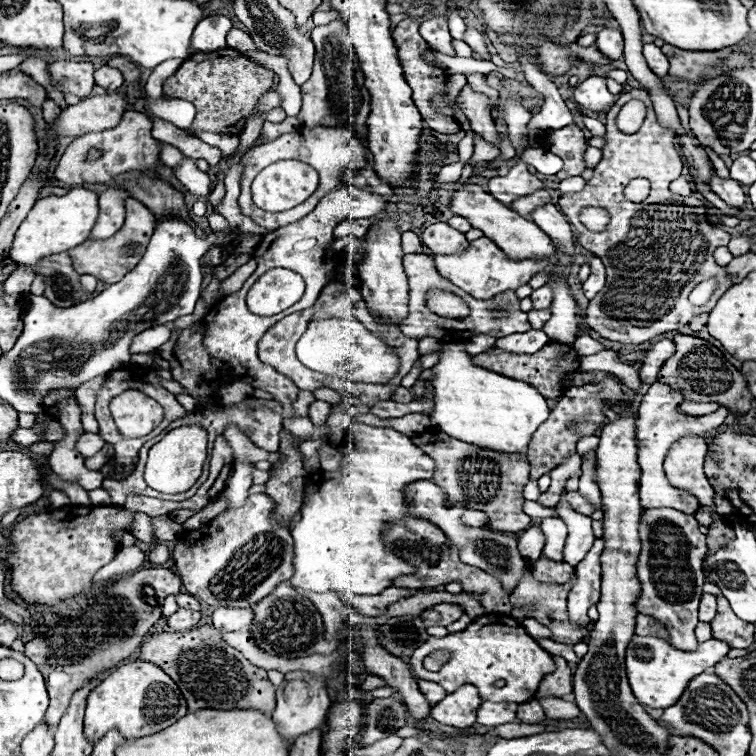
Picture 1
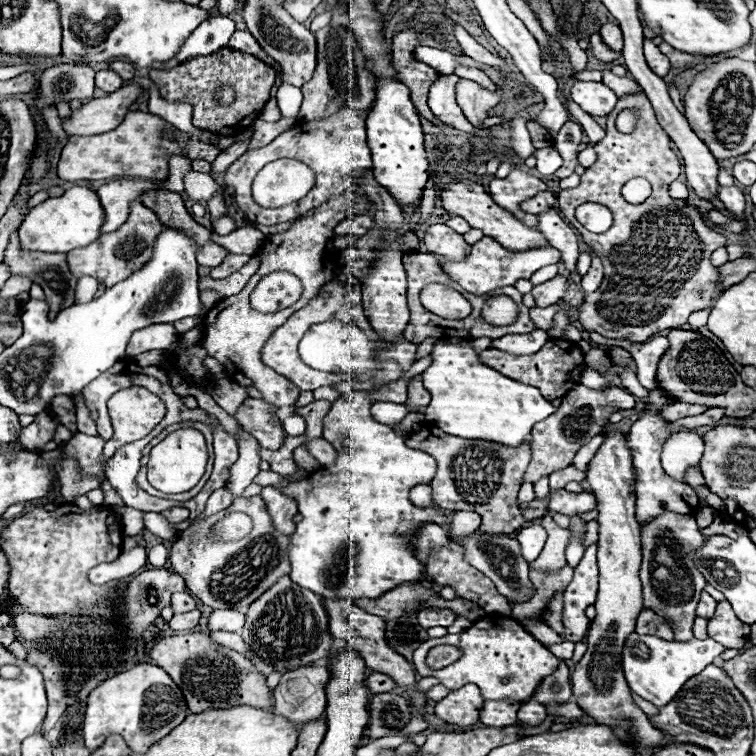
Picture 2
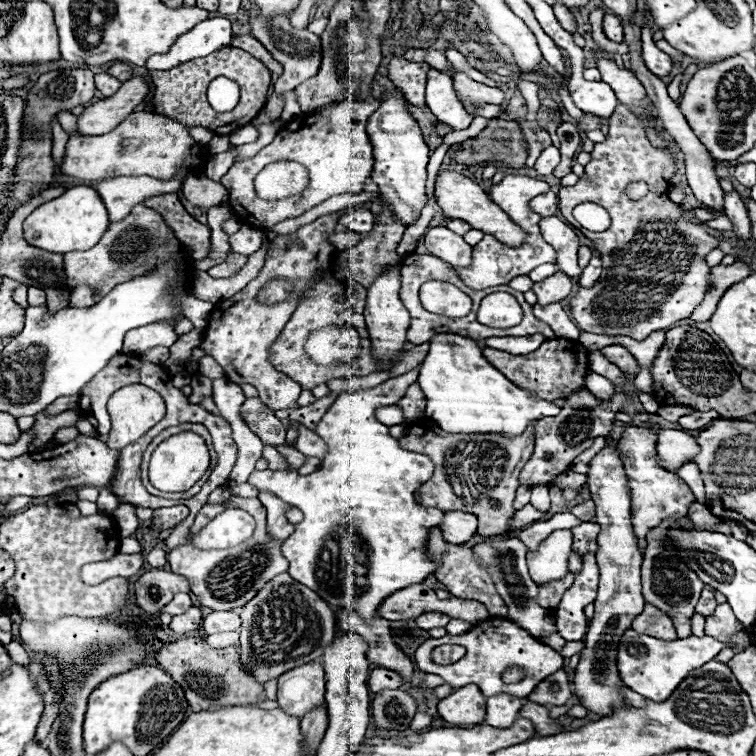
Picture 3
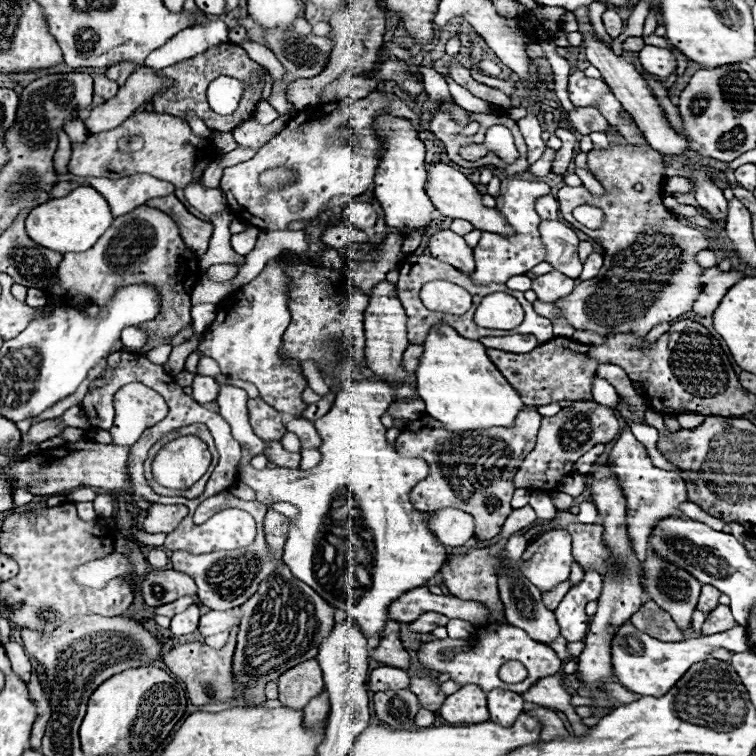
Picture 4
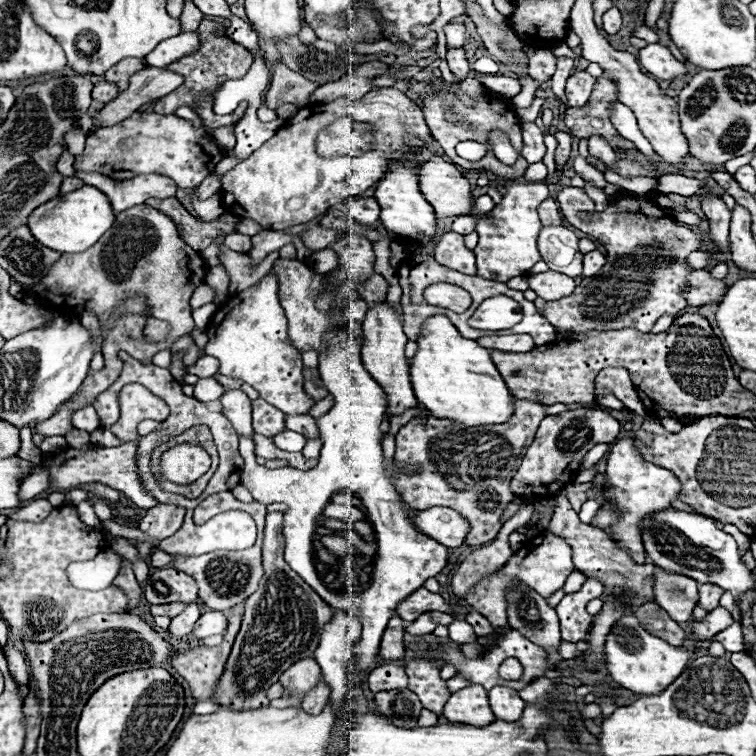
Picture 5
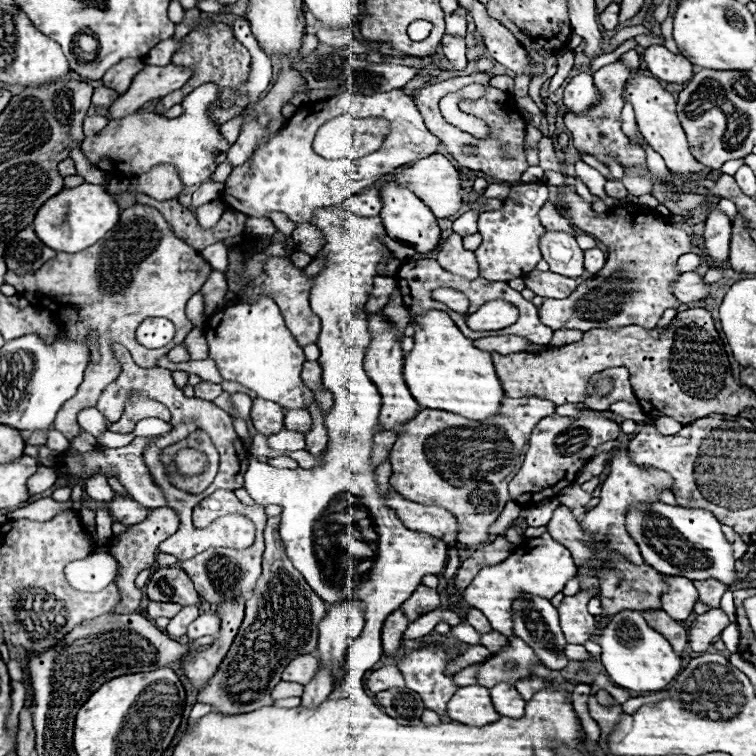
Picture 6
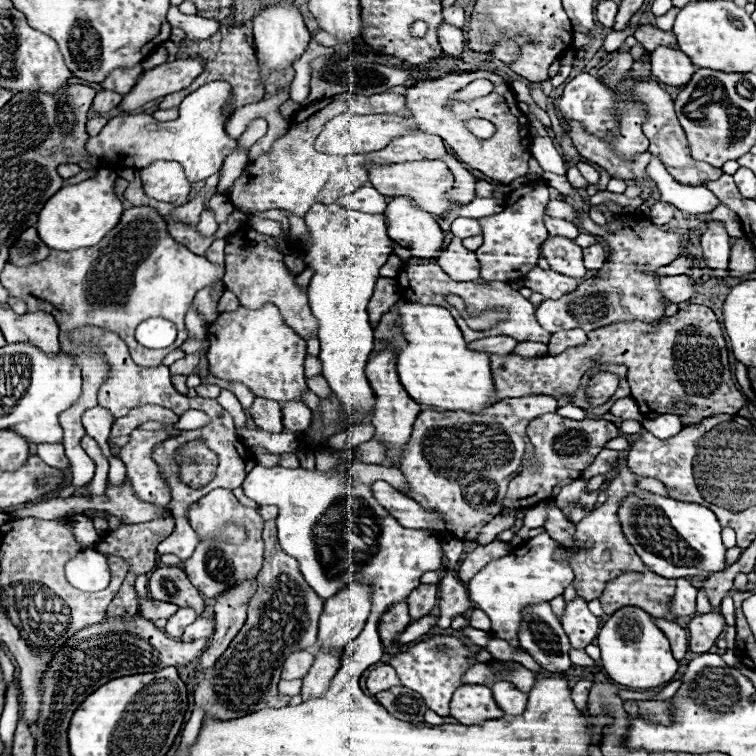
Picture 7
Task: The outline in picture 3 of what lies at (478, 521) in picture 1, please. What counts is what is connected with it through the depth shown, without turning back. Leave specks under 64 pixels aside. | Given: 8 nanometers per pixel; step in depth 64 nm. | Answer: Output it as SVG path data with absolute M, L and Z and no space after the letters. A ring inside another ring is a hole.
M448 510L444 512L444 520L438 528L448 544L466 544L476 534L476 524L478 518L474 514Z

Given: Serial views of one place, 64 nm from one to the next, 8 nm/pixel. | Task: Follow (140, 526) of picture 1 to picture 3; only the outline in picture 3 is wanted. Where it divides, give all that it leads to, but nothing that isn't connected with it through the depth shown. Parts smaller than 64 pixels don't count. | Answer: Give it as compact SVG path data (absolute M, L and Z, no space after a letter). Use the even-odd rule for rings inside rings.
M120 504L114 512L112 512L112 518L118 526L118 534L120 538L126 538L126 536L132 536L138 528L138 518L134 514L134 508L130 504Z

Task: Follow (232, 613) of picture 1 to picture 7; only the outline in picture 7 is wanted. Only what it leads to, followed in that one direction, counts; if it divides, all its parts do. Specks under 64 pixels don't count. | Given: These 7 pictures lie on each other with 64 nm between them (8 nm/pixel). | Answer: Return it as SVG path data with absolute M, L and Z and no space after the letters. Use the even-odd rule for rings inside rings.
M198 616L190 626L186 626L180 640L182 642L192 642L192 640L198 640L198 638L210 638L212 634L214 634L214 622Z

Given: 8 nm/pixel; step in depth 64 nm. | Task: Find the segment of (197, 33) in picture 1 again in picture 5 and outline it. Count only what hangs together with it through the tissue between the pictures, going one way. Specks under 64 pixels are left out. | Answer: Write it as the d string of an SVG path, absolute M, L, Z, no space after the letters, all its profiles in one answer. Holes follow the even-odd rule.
M182 32L178 36L162 40L144 60L146 60L148 66L166 68L174 60L194 52L198 46L200 46L200 42L198 42L198 34L196 32Z

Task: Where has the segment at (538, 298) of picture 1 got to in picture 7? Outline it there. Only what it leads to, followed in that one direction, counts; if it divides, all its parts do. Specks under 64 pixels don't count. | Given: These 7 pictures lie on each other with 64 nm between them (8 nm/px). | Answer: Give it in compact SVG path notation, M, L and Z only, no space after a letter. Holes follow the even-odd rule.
M538 266L538 268L532 268L532 272L528 272L528 276L524 276L524 286L534 292L540 292L544 298L556 300L556 298L572 292L578 286L578 280L562 276L552 270L542 270Z

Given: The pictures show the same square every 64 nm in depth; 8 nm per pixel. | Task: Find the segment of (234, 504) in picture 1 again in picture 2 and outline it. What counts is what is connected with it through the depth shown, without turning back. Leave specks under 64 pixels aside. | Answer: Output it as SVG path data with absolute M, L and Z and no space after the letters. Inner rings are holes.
M238 428L238 452L240 452L240 458L230 468L230 480L226 484L226 488L234 496L240 496L242 490L252 482L252 478L258 472L258 464L260 464L260 454L258 454L260 444L252 440L248 432L242 432L242 428Z

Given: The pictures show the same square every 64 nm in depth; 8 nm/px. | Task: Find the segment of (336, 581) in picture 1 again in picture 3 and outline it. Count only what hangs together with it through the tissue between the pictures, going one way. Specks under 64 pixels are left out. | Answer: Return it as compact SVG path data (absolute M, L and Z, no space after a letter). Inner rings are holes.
M416 368L374 388L342 392L316 426L316 434L320 434L328 444L328 456L312 474L298 476L296 470L256 470L252 472L252 478L248 478L248 484L256 486L260 492L272 492L280 500L304 512L304 520L296 524L292 536L282 544L282 554L290 562L290 576L312 588L332 608L348 606L356 610L364 620L368 620L368 624L374 618L380 618L378 608L384 598L400 588L424 582L436 570L436 562L426 554L426 542L430 528L442 522L444 512L422 508L412 496L416 488L430 480L434 464L424 454L402 450L398 440L388 434L388 426L380 424L374 414L376 408L398 402L406 394L406 388L416 382L418 372L420 370Z

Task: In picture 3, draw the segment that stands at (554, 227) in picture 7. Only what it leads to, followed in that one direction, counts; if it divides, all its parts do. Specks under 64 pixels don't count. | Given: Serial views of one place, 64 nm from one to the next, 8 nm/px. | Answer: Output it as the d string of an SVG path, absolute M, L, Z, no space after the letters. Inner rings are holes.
M554 192L540 194L530 202L530 208L540 216L554 216L558 210L558 196Z

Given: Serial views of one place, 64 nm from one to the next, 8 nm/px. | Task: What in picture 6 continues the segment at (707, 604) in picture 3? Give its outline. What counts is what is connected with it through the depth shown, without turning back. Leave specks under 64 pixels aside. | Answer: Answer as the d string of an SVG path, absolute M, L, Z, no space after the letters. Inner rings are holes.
M720 580L694 581L694 586L697 588L699 600L710 608L718 608L722 594L728 590L728 586L720 584Z

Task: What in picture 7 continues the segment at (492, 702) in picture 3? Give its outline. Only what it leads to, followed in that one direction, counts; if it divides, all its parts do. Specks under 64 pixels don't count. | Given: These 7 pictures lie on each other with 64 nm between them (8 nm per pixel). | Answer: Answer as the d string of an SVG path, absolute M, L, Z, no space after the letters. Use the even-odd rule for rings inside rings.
M506 680L494 682L492 684L492 694L494 694L494 700L498 702L498 706L506 714L514 714L514 716L524 712L526 702L528 702L528 694L524 694L512 682L506 682Z

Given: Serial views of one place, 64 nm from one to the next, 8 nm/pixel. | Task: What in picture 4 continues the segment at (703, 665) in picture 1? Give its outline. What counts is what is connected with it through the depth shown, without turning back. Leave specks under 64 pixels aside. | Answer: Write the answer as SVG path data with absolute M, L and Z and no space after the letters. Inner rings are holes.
M628 620L616 630L616 638L612 640L614 676L630 692L636 692L636 694L642 694L642 696L664 696L680 680L680 676L684 676L684 672L694 662L706 660L706 656L714 648L726 648L730 652L748 650L744 626L736 624L728 632L720 632L720 634L712 634L712 636L700 636L700 638L690 638L690 640L682 640L682 642L662 642L662 640L656 640L656 638L640 632Z

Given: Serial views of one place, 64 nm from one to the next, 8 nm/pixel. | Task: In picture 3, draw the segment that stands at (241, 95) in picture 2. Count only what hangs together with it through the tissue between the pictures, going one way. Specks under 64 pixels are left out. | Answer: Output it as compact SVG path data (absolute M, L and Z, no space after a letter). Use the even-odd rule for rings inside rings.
M226 46L226 48L212 52L210 56L184 62L180 66L170 68L170 70L160 70L160 72L152 70L150 78L156 86L154 88L154 108L156 108L156 112L162 112L170 118L176 118L186 126L202 124L208 130L218 132L220 128L224 128L224 126L228 128L228 124L232 124L240 118L246 118L246 124L254 120L254 116L266 104L266 92L268 92L268 86L270 86L270 80L272 80L272 72L262 62L252 58L248 52L234 48L234 46ZM218 76L226 76L230 80L236 80L238 86L240 86L240 102L232 112L226 112L226 114L214 112L208 104L208 100L206 100L208 84Z

